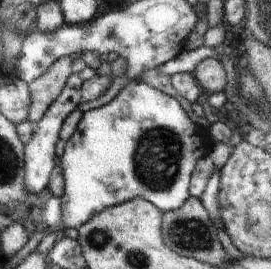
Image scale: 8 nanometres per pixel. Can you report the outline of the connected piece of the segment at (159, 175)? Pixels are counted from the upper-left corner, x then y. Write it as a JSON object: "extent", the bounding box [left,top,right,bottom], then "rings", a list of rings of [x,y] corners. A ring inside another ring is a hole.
{"extent":[60,80,210,230],"rings":[[[140,80],[132,81],[112,102],[86,112],[78,130],[67,142],[65,153],[60,159],[67,180],[67,194],[63,197],[67,226],[79,230],[104,210],[140,198],[152,202],[163,212],[180,209],[191,197],[191,178],[200,156],[208,152],[210,140],[208,134],[202,136],[202,132],[196,132],[196,126],[176,98]]]}

